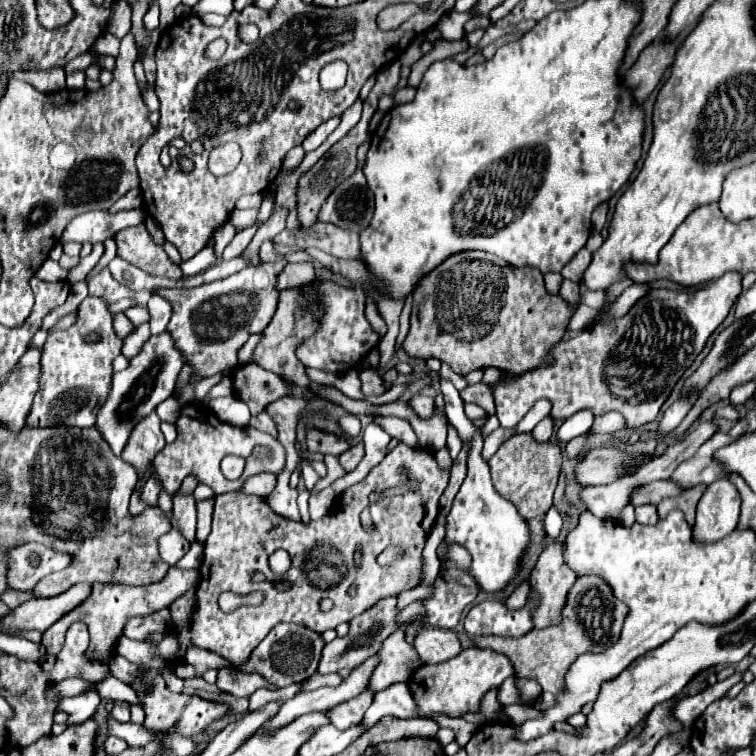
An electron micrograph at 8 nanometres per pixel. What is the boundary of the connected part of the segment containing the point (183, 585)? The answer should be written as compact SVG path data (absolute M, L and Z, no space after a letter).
M170 567L166 579L162 579L160 583L152 583L152 585L144 585L144 587L130 587L130 585L94 585L94 591L90 595L90 599L86 603L82 603L80 607L72 609L68 615L60 617L50 629L44 631L44 647L50 655L56 655L64 643L64 633L66 629L74 623L74 621L82 621L88 625L90 631L90 647L88 647L88 657L90 659L98 659L98 661L110 661L112 649L116 649L118 639L122 637L122 627L130 617L136 615L150 615L154 611L160 611L162 607L170 607L180 595L184 595L186 591L194 589L198 585L198 573L194 569L190 571L180 571L176 567Z

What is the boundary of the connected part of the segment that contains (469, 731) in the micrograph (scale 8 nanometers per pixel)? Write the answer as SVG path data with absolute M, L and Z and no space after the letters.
M435 713L430 715L431 720L438 723L439 727L451 728L455 733L455 741L459 746L465 747L471 739L477 727L472 723L467 722L462 717L451 718L442 713Z

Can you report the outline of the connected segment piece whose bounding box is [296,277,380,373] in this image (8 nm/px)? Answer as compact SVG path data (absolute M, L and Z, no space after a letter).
M316 277L316 283L318 283L320 293L324 297L322 299L324 317L322 317L318 331L308 339L308 343L304 341L298 347L296 355L308 367L332 371L332 373L346 373L348 369L356 367L358 361L362 361L368 355L368 351L372 347L376 347L380 341L378 333L372 329L372 325L364 317L366 295L360 285L354 285L354 289L344 289L344 287L338 287L330 281L320 281L318 277Z

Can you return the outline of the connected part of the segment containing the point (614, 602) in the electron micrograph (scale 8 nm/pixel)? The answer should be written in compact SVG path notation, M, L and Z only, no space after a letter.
M580 577L568 593L568 605L564 611L564 623L548 629L532 629L524 637L508 639L508 637L482 637L476 639L476 645L482 649L492 649L496 653L506 655L516 667L516 677L536 679L542 691L550 691L558 695L562 689L564 675L568 667L582 653L600 653L616 643L620 637L624 619L628 615L628 607L618 601L610 587L598 577Z

